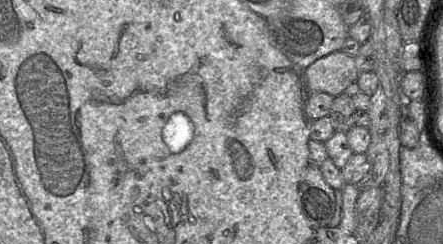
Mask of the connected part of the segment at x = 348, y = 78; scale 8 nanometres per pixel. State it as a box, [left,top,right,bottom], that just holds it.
[305,51,358,98]

